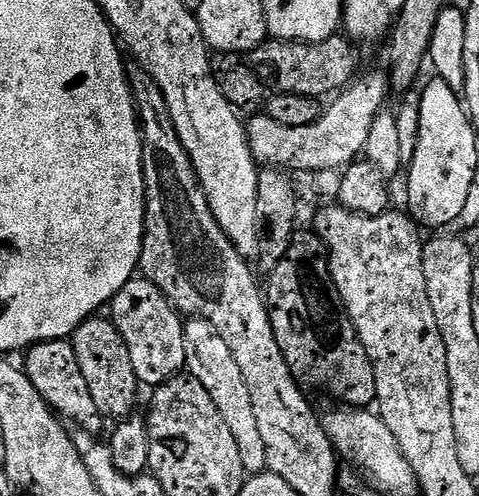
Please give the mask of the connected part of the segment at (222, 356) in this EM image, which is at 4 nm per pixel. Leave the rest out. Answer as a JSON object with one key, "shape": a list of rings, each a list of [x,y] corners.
{"shape":[[[190,319],[185,322],[182,330],[182,351],[186,355],[185,368],[189,376],[199,381],[212,395],[228,431],[232,431],[232,439],[240,449],[240,459],[243,470],[251,474],[263,472],[266,469],[266,452],[264,441],[260,439],[260,431],[256,427],[256,415],[252,411],[252,399],[248,395],[248,387],[228,351],[228,345],[215,329],[206,321]]]}

